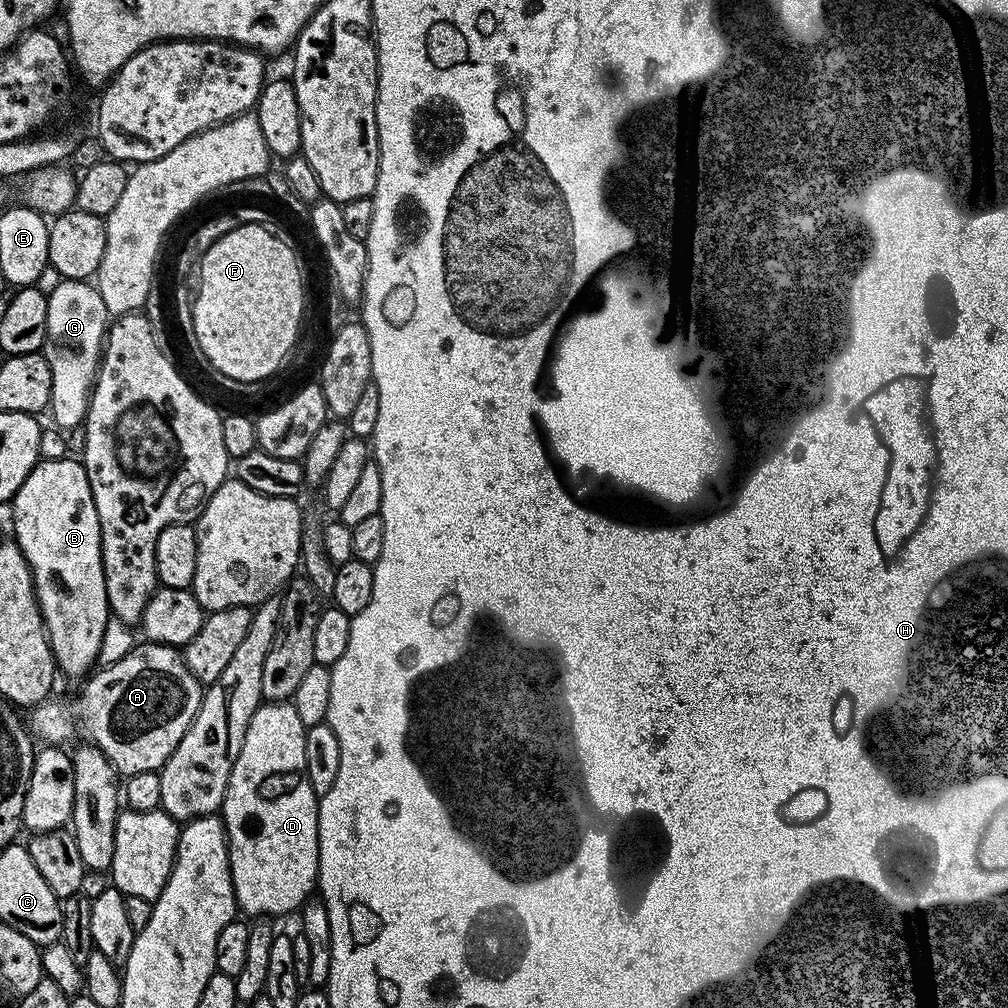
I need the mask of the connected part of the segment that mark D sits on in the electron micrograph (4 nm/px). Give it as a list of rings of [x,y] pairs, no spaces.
[[[264,702],[246,726],[242,750],[234,753],[222,819],[228,837],[236,907],[245,917],[272,918],[295,913],[309,903],[318,884],[318,797],[306,774],[306,729],[290,702]]]

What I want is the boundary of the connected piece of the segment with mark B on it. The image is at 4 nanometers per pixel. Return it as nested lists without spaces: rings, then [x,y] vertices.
[[[67,455],[60,460],[37,460],[34,470],[26,474],[26,482],[22,482],[15,498],[11,500],[10,509],[12,528],[16,531],[14,543],[22,550],[32,571],[44,629],[48,631],[48,641],[57,669],[63,675],[65,672],[68,676],[84,678],[99,661],[110,613],[106,598],[106,578],[102,570],[102,534],[98,526],[98,509],[94,506],[94,494],[90,494],[90,482],[86,478],[83,463],[79,459],[72,459],[71,455]]]

